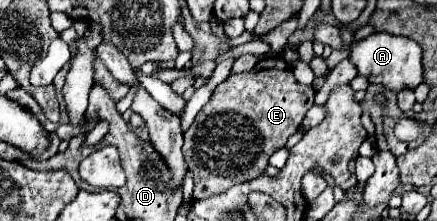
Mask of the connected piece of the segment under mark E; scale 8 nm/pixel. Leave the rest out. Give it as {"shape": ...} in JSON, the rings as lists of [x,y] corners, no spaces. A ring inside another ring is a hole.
{"shape":[[[283,57],[259,59],[259,63],[251,71],[229,75],[223,83],[219,83],[209,103],[197,113],[193,125],[185,133],[183,155],[195,181],[193,197],[207,199],[213,193],[225,193],[229,187],[237,183],[245,183],[263,175],[265,167],[269,165],[271,153],[285,147],[287,137],[299,129],[303,115],[313,107],[313,97],[315,97],[313,87],[299,85],[293,77],[291,65],[285,63]]]}

